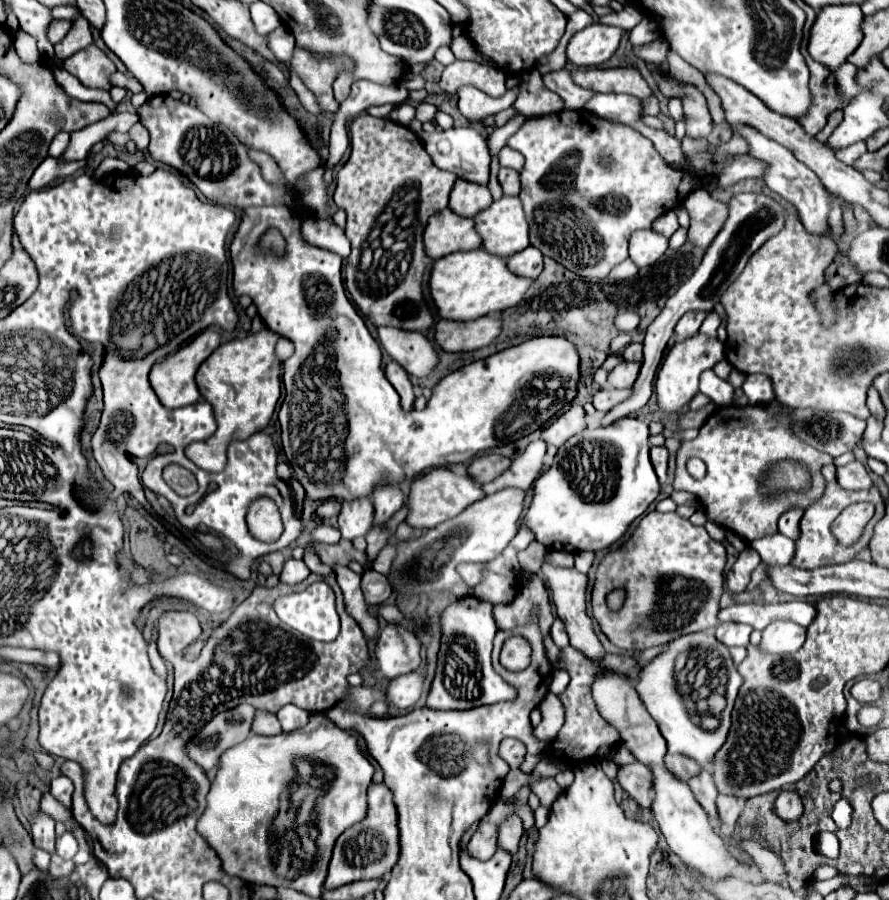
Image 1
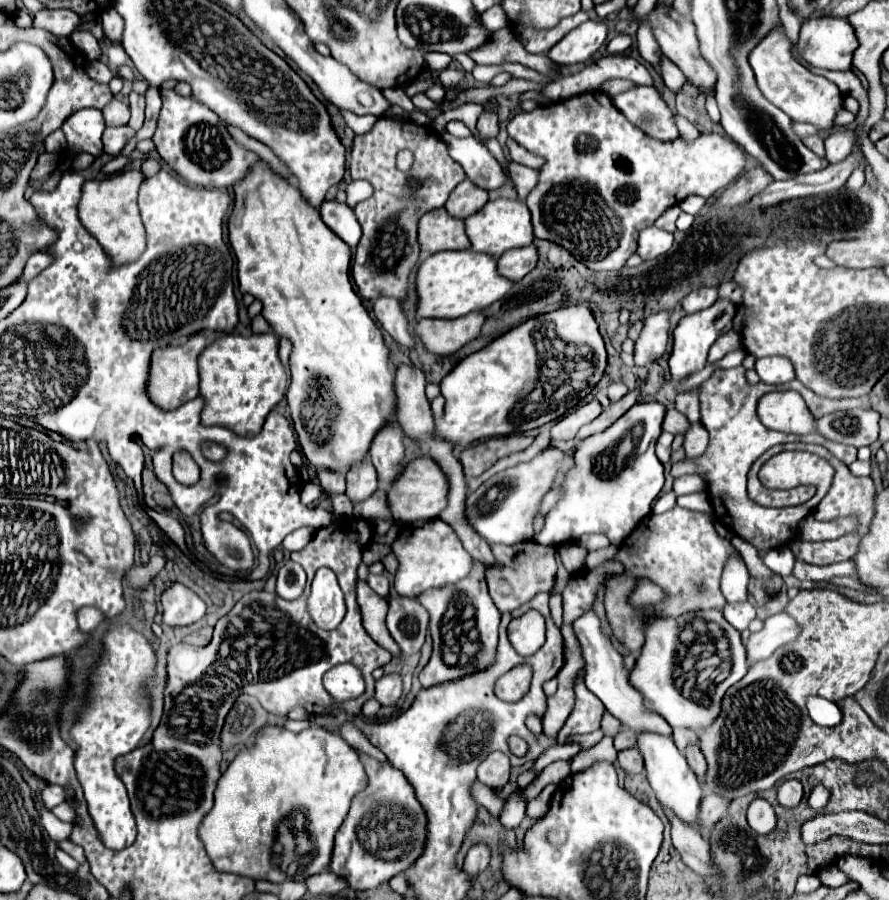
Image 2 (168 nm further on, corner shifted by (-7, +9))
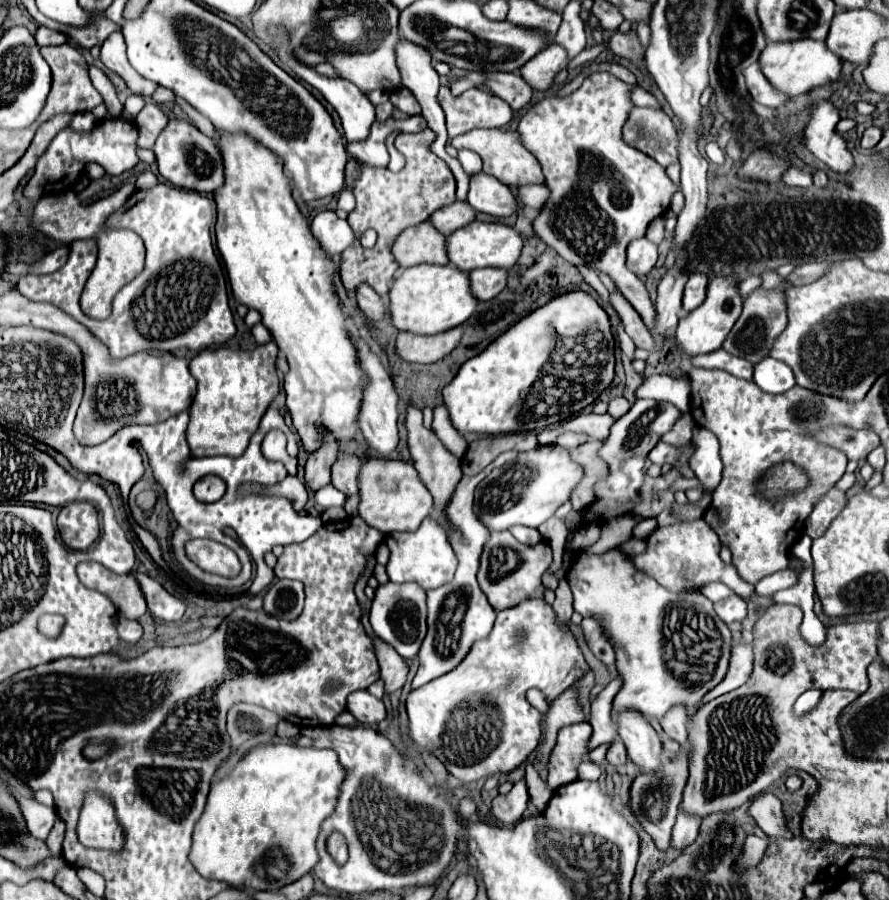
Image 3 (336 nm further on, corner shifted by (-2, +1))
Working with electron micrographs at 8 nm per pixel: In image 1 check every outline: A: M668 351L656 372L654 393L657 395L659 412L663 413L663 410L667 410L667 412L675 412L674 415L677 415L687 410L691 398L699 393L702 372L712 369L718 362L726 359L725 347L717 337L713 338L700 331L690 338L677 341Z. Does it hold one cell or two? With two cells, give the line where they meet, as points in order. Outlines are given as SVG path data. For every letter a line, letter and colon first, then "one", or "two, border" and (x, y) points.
A: one

